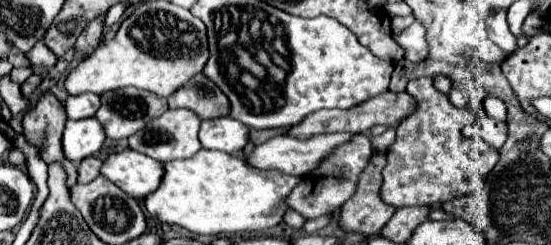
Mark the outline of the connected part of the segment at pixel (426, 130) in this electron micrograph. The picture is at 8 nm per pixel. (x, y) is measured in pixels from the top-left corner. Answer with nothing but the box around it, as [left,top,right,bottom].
[381,77,499,207]

